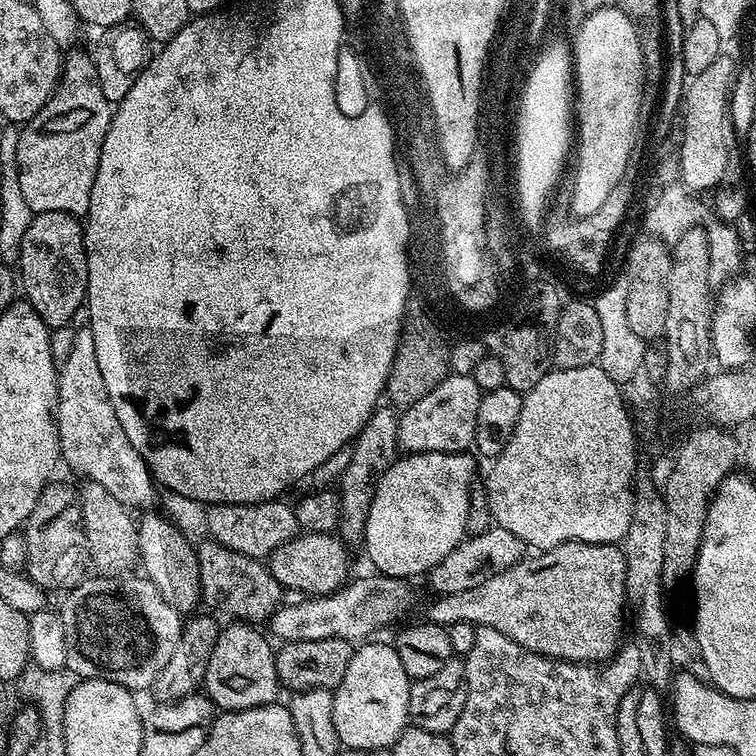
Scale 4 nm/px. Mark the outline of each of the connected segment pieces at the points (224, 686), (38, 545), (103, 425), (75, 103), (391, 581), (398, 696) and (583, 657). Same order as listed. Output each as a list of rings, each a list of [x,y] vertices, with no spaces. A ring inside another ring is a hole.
[[[228,622],[219,629],[214,650],[210,654],[210,666],[206,666],[206,674],[202,681],[203,691],[209,700],[216,705],[217,709],[224,712],[241,712],[247,708],[260,708],[264,704],[277,703],[279,692],[282,692],[282,685],[278,678],[276,669],[276,652],[268,645],[269,637],[259,631],[259,627],[247,622]]]
[[[49,483],[42,490],[34,510],[22,525],[26,542],[26,575],[48,594],[64,594],[77,588],[89,575],[88,563],[94,560],[86,542],[86,530],[82,526],[77,489],[56,483]]]
[[[76,328],[73,349],[70,350],[66,362],[59,365],[57,380],[59,398],[56,403],[56,423],[63,463],[84,476],[83,479],[98,482],[130,510],[151,509],[155,505],[153,502],[156,496],[156,480],[148,464],[131,445],[130,438],[118,421],[114,406],[109,400],[99,369],[91,328]]]
[[[69,51],[63,57],[60,66],[60,80],[56,83],[56,91],[34,114],[34,118],[23,125],[18,132],[18,150],[16,151],[16,173],[22,186],[22,198],[26,198],[26,206],[35,214],[37,212],[61,212],[77,218],[88,215],[90,194],[98,174],[98,158],[102,154],[102,142],[106,138],[106,130],[112,121],[114,105],[102,94],[102,86],[98,82],[98,70],[94,70],[94,62],[87,51]]]
[[[371,574],[365,580],[353,579],[337,592],[329,596],[310,596],[300,598],[297,604],[281,603],[272,615],[271,635],[277,636],[284,644],[294,642],[318,642],[322,638],[342,638],[353,642],[364,642],[379,628],[398,619],[408,608],[412,596],[408,593],[407,583],[397,577],[383,574]]]
[[[364,642],[353,651],[350,658],[350,666],[346,670],[346,678],[342,678],[342,682],[332,692],[334,698],[334,730],[338,730],[338,738],[341,745],[345,749],[350,748],[383,748],[385,750],[391,749],[392,745],[396,743],[399,736],[404,733],[405,728],[409,727],[410,721],[408,718],[408,703],[410,702],[410,690],[412,685],[410,678],[406,674],[406,670],[402,670],[402,662],[398,658],[395,647],[391,643],[388,644],[372,644],[376,642]]]
[[[566,542],[562,546],[545,548],[539,554],[529,555],[527,558],[521,560],[519,564],[515,564],[510,570],[506,570],[502,574],[494,574],[494,578],[486,578],[486,582],[482,582],[479,586],[474,586],[470,590],[462,590],[454,594],[440,594],[437,595],[435,599],[436,601],[429,606],[428,616],[426,616],[427,623],[429,624],[453,626],[452,624],[464,623],[482,628],[493,628],[494,630],[498,630],[498,634],[506,634],[506,638],[518,642],[518,646],[522,646],[526,650],[530,650],[539,656],[549,656],[551,660],[569,660],[575,664],[594,664],[606,661],[611,658],[611,656],[615,656],[617,648],[621,647],[622,644],[620,635],[624,632],[624,612],[626,616],[626,605],[628,604],[627,562],[625,560],[623,547],[615,544]]]

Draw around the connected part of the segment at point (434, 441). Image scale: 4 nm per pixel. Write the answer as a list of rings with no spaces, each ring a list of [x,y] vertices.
[[[449,376],[426,398],[403,409],[398,416],[398,442],[405,453],[414,452],[468,452],[473,447],[474,422],[482,393],[472,376]]]

